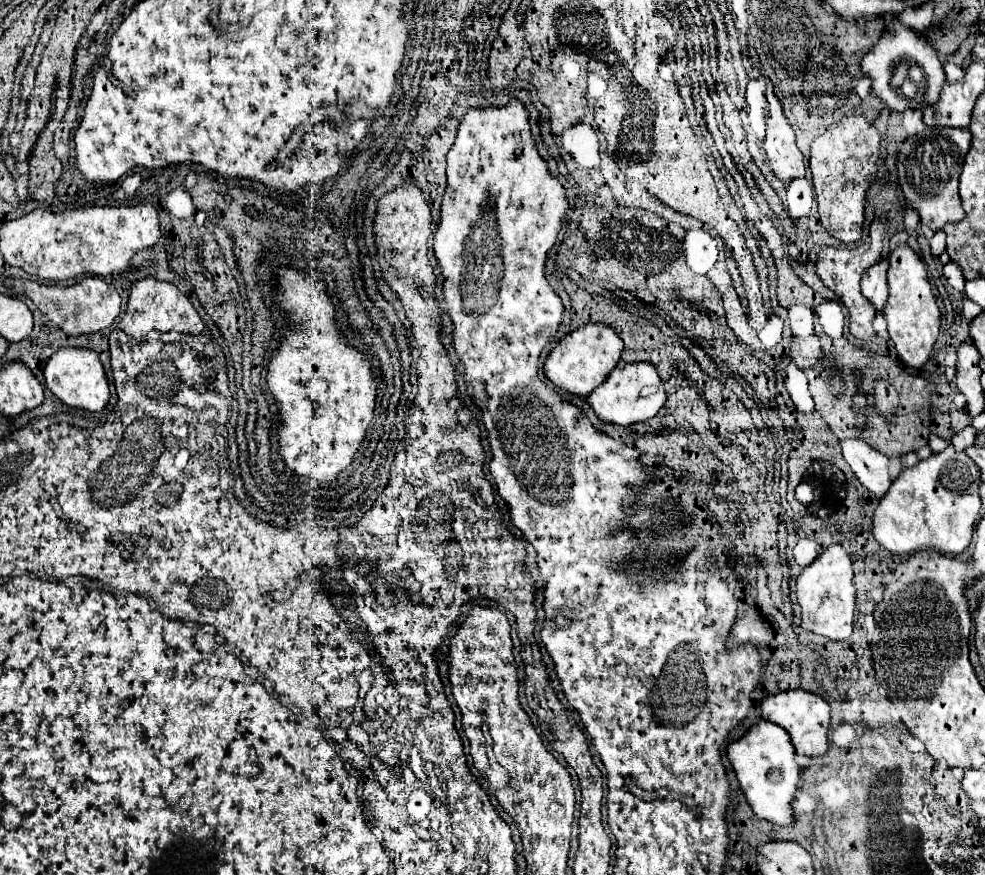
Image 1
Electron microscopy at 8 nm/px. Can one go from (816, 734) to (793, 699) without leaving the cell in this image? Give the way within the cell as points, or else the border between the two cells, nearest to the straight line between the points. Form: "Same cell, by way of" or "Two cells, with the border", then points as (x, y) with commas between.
Same cell, by way of (807, 718)

